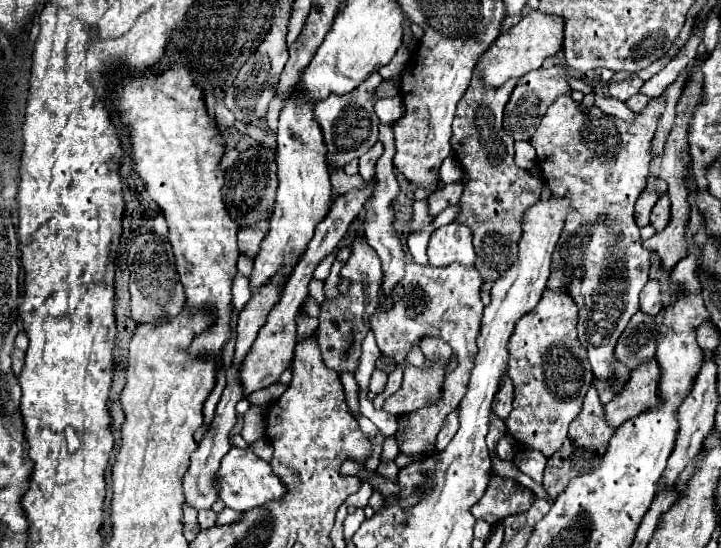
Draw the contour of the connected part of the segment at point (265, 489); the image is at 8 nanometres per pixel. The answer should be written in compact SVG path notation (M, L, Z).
M231 447L231 451L221 461L217 479L219 479L219 497L225 501L227 507L237 511L247 511L265 505L267 501L281 501L287 495L287 485L273 473L271 465L259 459L251 449Z

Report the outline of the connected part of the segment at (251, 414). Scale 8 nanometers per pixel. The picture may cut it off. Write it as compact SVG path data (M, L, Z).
M251 405L251 409L245 413L245 427L241 431L241 437L247 443L253 443L265 435L265 419L263 419L263 409L257 405Z

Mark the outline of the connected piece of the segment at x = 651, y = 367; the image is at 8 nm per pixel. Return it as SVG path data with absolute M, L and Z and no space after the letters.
M653 359L637 365L637 369L631 373L629 383L625 385L625 393L621 393L617 399L609 401L605 409L607 423L613 427L623 425L627 419L649 411L659 405L661 397L657 393L657 381L659 381L659 369Z

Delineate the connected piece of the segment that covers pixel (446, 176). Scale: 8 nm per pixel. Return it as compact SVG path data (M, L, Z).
M453 156L447 157L443 161L439 176L444 184L457 182L461 179L461 166Z

